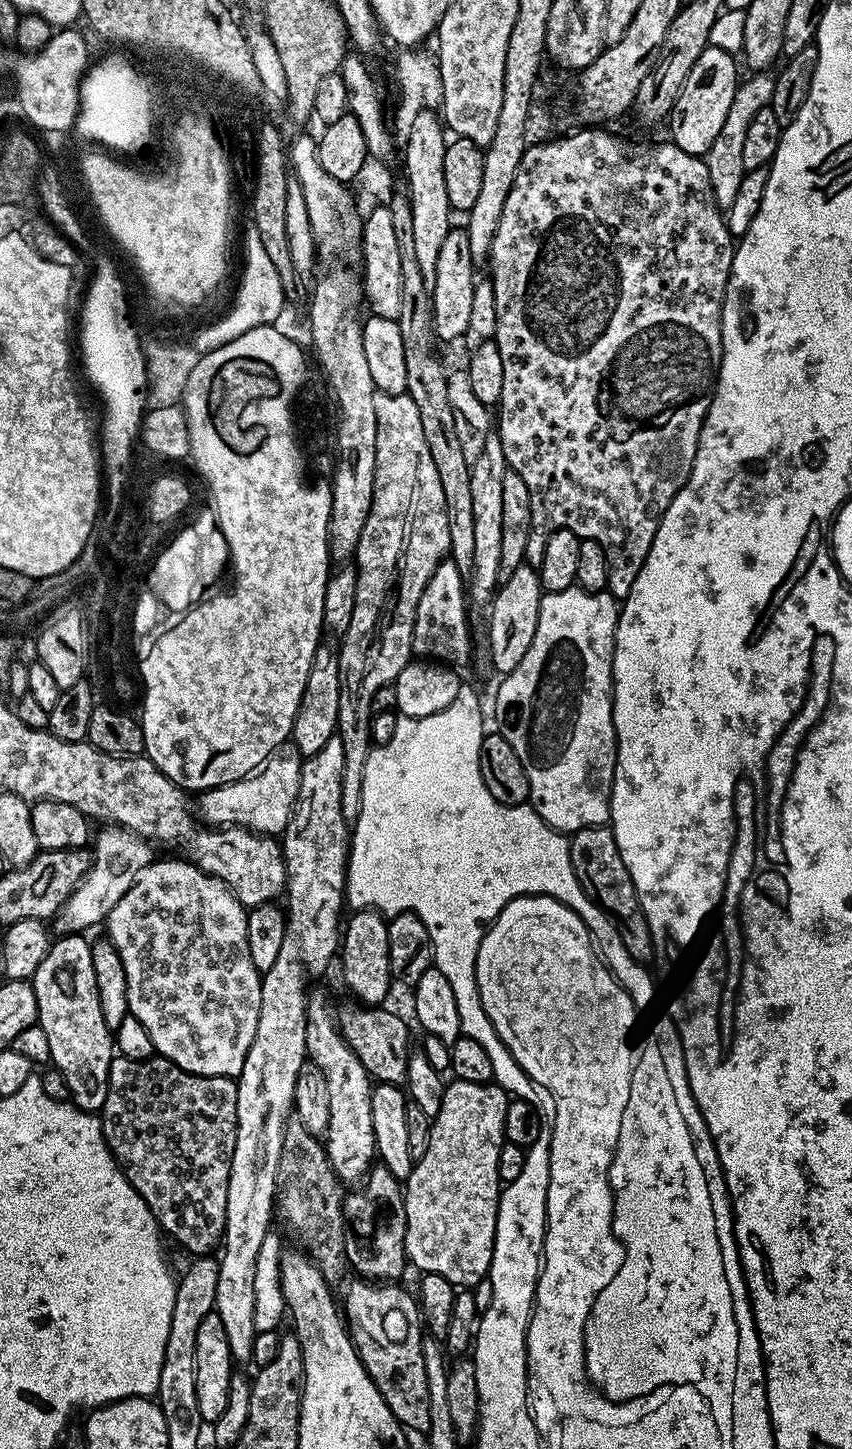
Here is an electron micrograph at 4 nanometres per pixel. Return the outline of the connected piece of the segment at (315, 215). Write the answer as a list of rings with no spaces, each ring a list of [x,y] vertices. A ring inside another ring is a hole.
[[[296,136],[290,140],[290,164],[294,169],[294,178],[306,194],[306,211],[310,213],[310,226],[314,226],[317,238],[329,236],[328,244],[336,256],[348,256],[355,253],[360,246],[360,229],[362,219],[356,213],[356,202],[349,185],[338,178],[330,178],[322,170],[318,158],[318,140],[313,136]]]

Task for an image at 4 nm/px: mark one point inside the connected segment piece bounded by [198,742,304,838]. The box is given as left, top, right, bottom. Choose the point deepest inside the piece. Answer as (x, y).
(263, 802)

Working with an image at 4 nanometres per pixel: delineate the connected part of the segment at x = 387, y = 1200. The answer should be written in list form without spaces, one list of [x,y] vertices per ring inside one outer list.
[[[373,1163],[368,1175],[344,1198],[344,1258],[349,1269],[356,1270],[357,1277],[384,1282],[389,1278],[400,1278],[408,1264],[404,1249],[406,1242],[406,1202],[401,1181],[390,1174],[384,1164]]]

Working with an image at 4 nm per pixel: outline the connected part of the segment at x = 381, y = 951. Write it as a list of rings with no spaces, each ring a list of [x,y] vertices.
[[[362,908],[356,911],[353,911],[351,913],[352,917],[347,917],[346,923],[343,925],[342,928],[342,943],[338,949],[338,964],[341,964],[342,967],[344,967],[344,984],[346,987],[349,988],[350,991],[353,992],[355,999],[359,1001],[359,1003],[365,1005],[365,1006],[380,1006],[385,1003],[384,1000],[388,996],[388,991],[391,990],[391,988],[394,988],[394,981],[392,979],[392,975],[390,974],[390,938],[388,937],[388,920],[385,919],[381,913],[370,909],[370,908]]]

